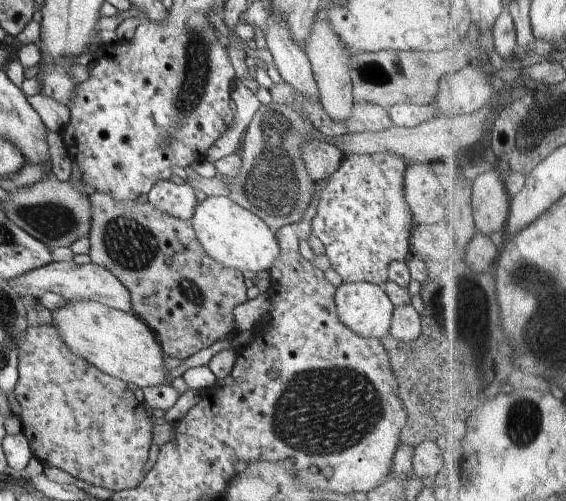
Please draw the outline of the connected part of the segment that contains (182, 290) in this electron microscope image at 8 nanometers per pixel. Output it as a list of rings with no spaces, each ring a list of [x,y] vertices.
[[[90,192],[90,207],[92,207],[92,219],[90,219],[90,233],[87,236],[90,241],[90,250],[88,255],[90,255],[93,264],[107,268],[112,275],[115,275],[121,282],[123,282],[124,287],[128,289],[132,301],[132,312],[147,323],[149,328],[154,332],[154,335],[158,338],[159,344],[162,349],[170,355],[170,357],[176,357],[176,359],[184,360],[190,355],[194,355],[200,351],[200,349],[205,349],[210,347],[215,341],[222,339],[224,335],[232,333],[234,330],[234,310],[237,305],[244,303],[248,300],[246,296],[246,285],[244,284],[244,276],[242,276],[241,271],[236,271],[235,269],[230,269],[229,267],[224,267],[220,263],[216,263],[204,249],[198,239],[196,239],[196,233],[190,225],[191,220],[182,221],[182,219],[174,219],[170,217],[168,213],[162,213],[158,209],[154,209],[150,202],[142,203],[142,201],[132,200],[132,201],[120,201],[115,200],[114,197],[105,193]]]

